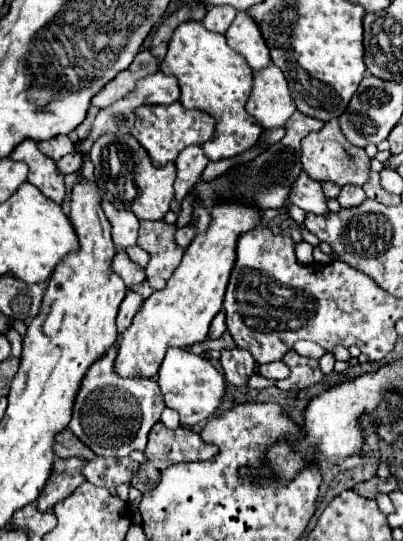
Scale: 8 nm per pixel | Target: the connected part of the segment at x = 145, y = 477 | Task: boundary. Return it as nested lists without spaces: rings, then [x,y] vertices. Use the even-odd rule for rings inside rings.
[[[156,423],[148,435],[148,445],[144,449],[146,455],[146,463],[140,465],[140,471],[136,473],[132,487],[136,487],[140,493],[146,493],[148,489],[152,489],[158,481],[160,481],[160,473],[172,465],[172,463],[182,463],[182,461],[208,461],[218,453],[216,445],[206,445],[202,443],[200,435],[194,433],[192,429],[186,427],[178,427],[178,429],[168,429],[164,423]]]

